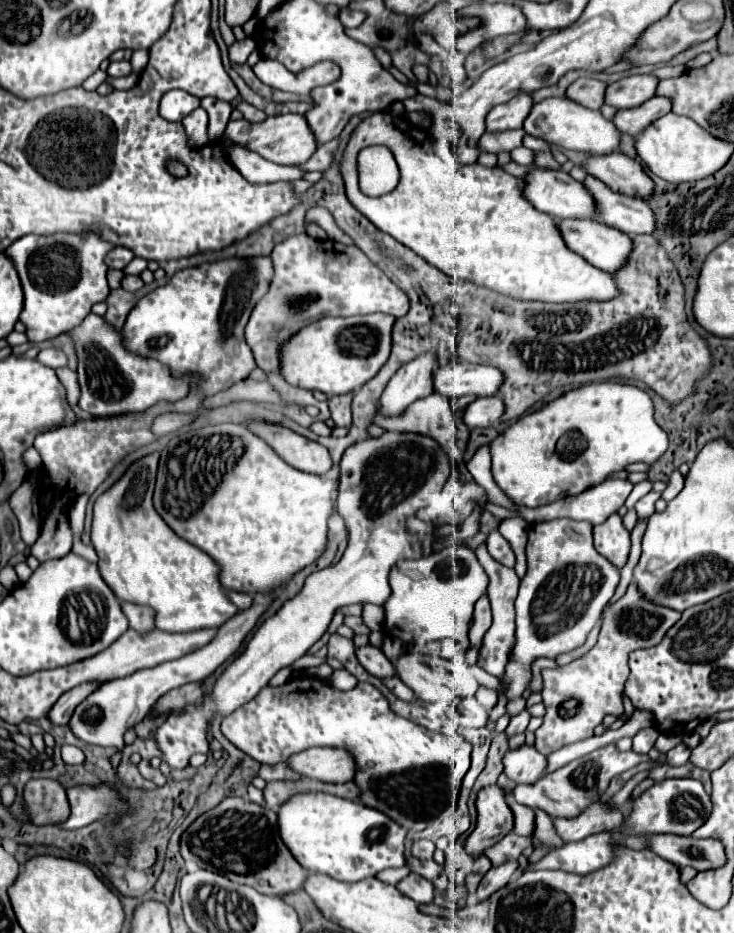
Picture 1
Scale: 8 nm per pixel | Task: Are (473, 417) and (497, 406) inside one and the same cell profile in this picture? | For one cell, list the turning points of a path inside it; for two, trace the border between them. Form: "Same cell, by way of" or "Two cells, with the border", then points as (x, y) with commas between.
Same cell, by way of (485, 411)

